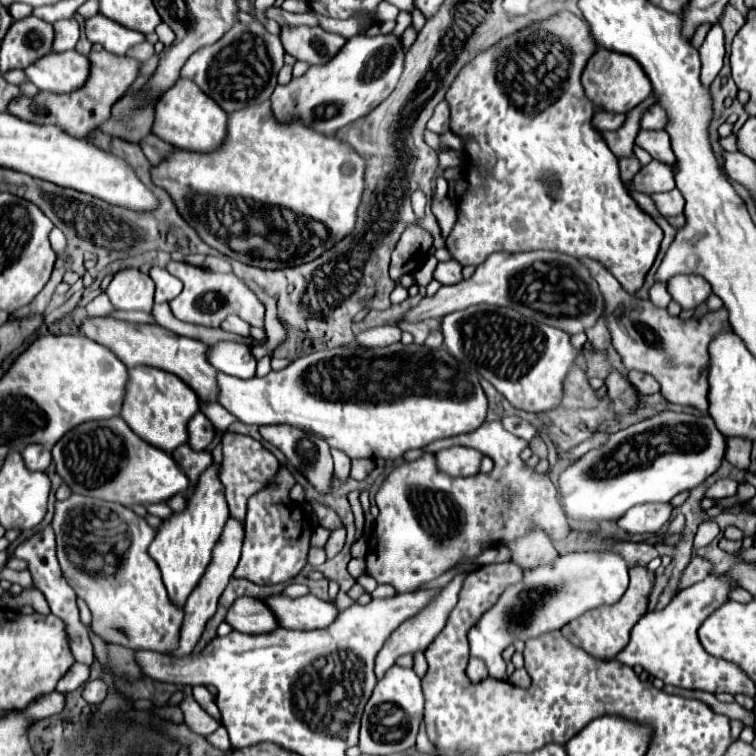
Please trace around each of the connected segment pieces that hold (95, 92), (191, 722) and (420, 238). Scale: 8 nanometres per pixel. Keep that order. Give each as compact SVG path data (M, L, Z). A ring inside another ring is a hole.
M105 50L91 52L89 60L91 60L91 76L81 90L71 92L71 94L39 92L39 96L35 96L35 98L21 96L21 98L11 102L9 112L19 116L19 118L27 118L35 124L57 124L63 130L67 130L71 136L87 136L89 130L97 128L103 120L107 120L111 106L141 76L141 66L143 66L143 62L139 62L135 58L115 56L115 54L105 52Z
M183 694L181 710L183 710L183 714L185 714L187 726L189 726L193 732L201 734L201 736L209 736L211 730L215 730L215 728L221 726L219 720L215 720L213 716L209 716L209 714L193 700L191 694Z
M409 224L391 256L391 278L399 282L401 276L413 274L421 268L427 258L429 248L433 246L433 236L419 224Z

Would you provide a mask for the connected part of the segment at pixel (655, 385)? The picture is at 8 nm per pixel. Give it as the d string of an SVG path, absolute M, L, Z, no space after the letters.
M631 370L631 372L629 372L629 380L631 380L631 384L633 384L639 392L643 392L645 396L659 392L659 382L653 380L651 374L645 374L645 372L639 372L639 370Z

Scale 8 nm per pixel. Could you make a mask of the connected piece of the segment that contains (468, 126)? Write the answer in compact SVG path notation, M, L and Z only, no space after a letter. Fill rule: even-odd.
M559 12L557 16L553 16L553 18L549 18L547 22L543 22L543 24L539 24L539 30L537 30L537 26L535 28L529 28L529 30L523 30L523 32L519 32L519 34L515 34L515 36L509 36L509 38L505 38L505 40L501 40L499 44L495 44L493 48L489 48L489 50L485 50L483 54L479 54L473 62L469 62L467 64L467 68L463 68L461 72L459 72L459 76L455 78L455 82L451 84L451 88L449 88L449 92L447 92L447 96L445 96L445 100L447 100L447 104L449 104L449 108L451 108L451 128L453 128L453 132L455 134L459 134L459 136L465 136L467 138L467 144L465 144L465 152L467 152L467 174L465 174L465 178L467 178L467 182L469 182L469 190L463 194L463 198L461 198L461 204L459 204L459 218L457 218L457 224L455 224L455 228L451 230L451 234L447 236L447 248L449 248L449 252L451 252L451 256L457 260L457 262L461 262L463 266L469 266L469 264L473 264L473 266L479 266L489 254L493 254L493 252L529 252L529 250L557 250L557 252L565 252L565 254L569 254L569 256L575 256L575 258L581 258L581 256L589 256L589 258L595 258L595 260L599 260L603 266L607 266L609 270L611 270L611 274L621 282L621 286L623 288L627 288L627 292L629 294L635 294L641 286L643 286L643 280L645 280L645 274L649 272L649 268L653 266L653 262L655 262L655 256L657 256L657 252L659 252L659 244L661 244L661 240L663 240L663 230L655 224L655 220L647 214L647 212L643 212L639 206L637 206L637 202L629 196L629 192L625 192L625 184L621 182L621 176L619 176L619 166L617 166L617 158L615 158L615 154L609 150L609 146L605 144L605 140L601 138L601 134L593 128L593 124L591 124L591 118L593 118L593 102L585 96L585 92L583 92L583 86L581 86L581 82L579 82L579 78L581 78L581 72L583 72L583 68L585 68L585 64L587 64L587 60L589 60L589 56L595 52L595 42L593 42L593 38L591 38L591 32L589 32L589 26L581 20L581 18L577 18L577 16L573 16L571 12ZM539 30L541 30L541 38L543 36L547 36L549 38L549 42L553 42L553 46L549 48L549 52L539 52L539 48L535 48L535 44L531 44L531 40L529 38L535 38L535 34L533 32L537 32L537 36L539 36Z

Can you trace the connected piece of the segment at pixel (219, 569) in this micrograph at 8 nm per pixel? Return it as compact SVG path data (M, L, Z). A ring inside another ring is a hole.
M229 518L229 522L225 524L225 530L215 546L215 552L213 552L213 560L203 576L203 580L199 582L199 586L195 588L195 592L191 592L183 612L185 612L185 618L183 618L183 624L181 624L181 632L179 632L179 644L173 652L169 652L171 656L189 656L191 650L195 648L201 632L205 630L205 624L207 620L215 614L217 610L217 602L219 602L219 596L223 594L229 578L233 576L233 570L237 568L237 562L239 562L239 556L241 556L241 544L243 544L243 528L237 520Z

